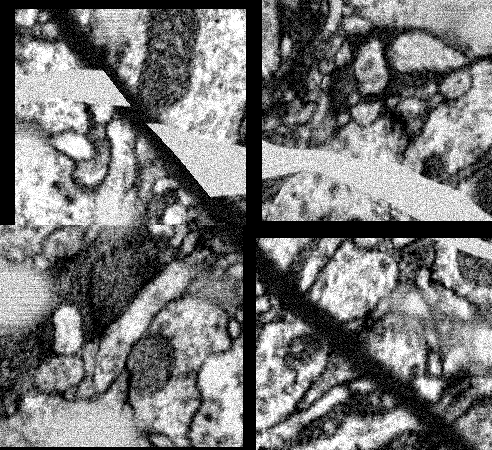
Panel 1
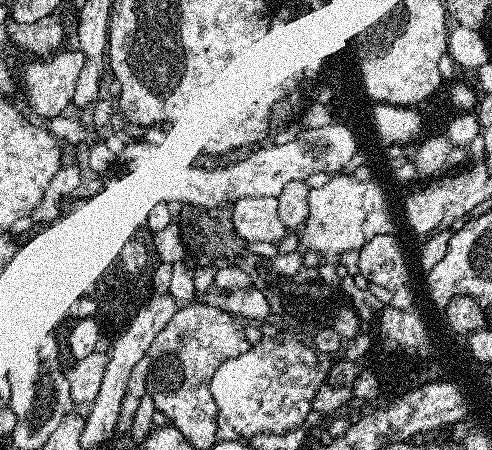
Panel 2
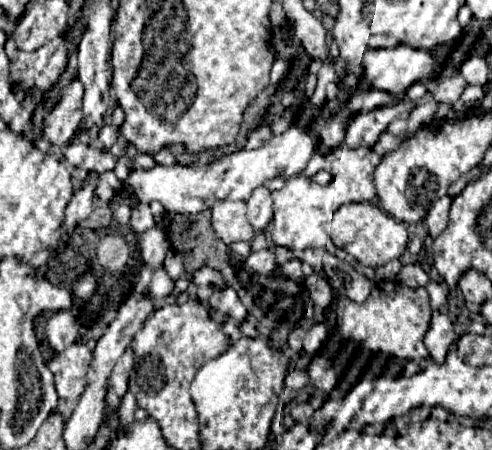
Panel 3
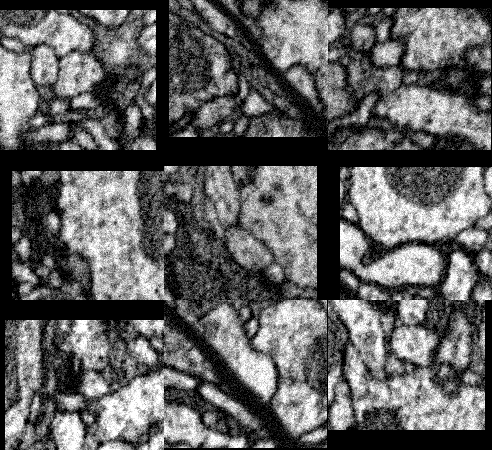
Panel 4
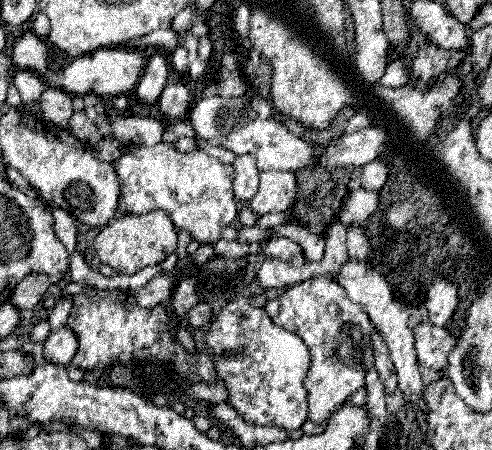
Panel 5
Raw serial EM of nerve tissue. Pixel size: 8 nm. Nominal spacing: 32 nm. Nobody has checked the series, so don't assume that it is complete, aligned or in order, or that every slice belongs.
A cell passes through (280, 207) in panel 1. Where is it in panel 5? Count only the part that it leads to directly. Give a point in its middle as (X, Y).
(196, 193)

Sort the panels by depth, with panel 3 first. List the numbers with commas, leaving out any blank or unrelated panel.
3, 2, 5, 4, 1

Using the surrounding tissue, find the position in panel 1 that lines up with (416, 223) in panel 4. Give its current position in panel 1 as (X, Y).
(413, 9)

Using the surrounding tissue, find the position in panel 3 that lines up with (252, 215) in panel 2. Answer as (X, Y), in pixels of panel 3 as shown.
(225, 217)

